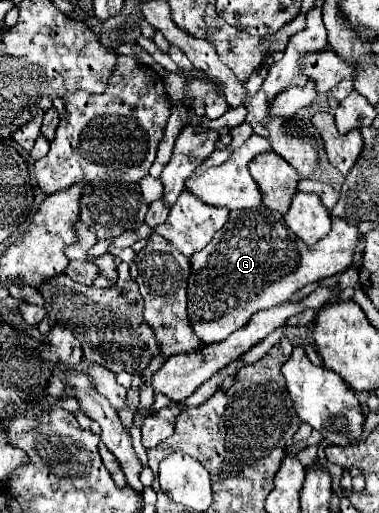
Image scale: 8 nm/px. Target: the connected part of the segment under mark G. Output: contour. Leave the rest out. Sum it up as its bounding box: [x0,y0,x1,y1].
[187,206,359,346]

